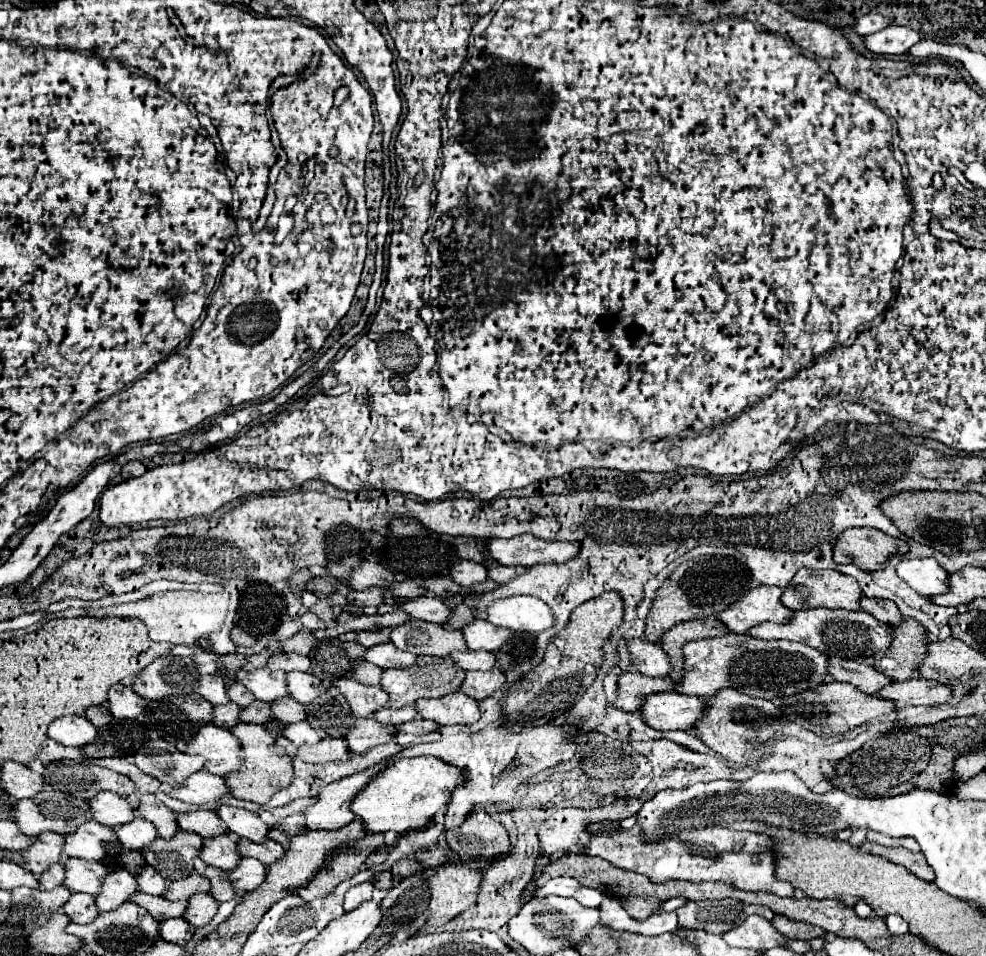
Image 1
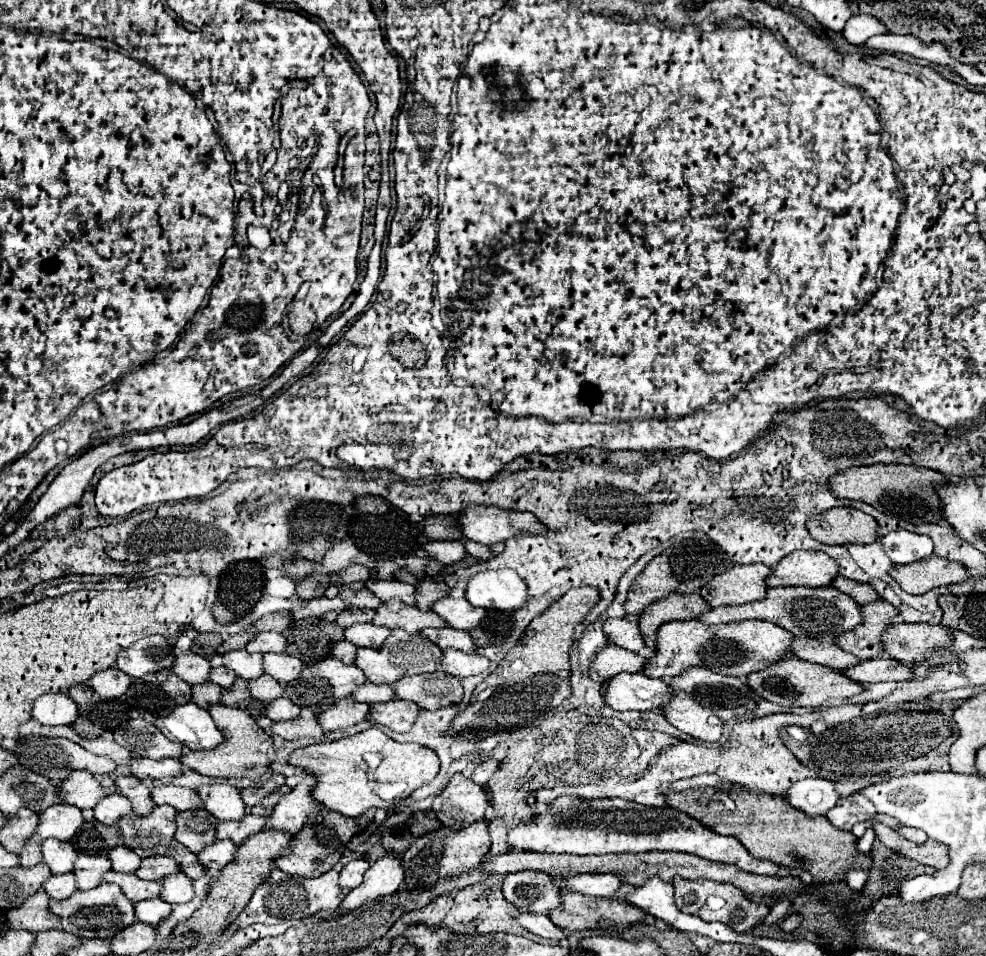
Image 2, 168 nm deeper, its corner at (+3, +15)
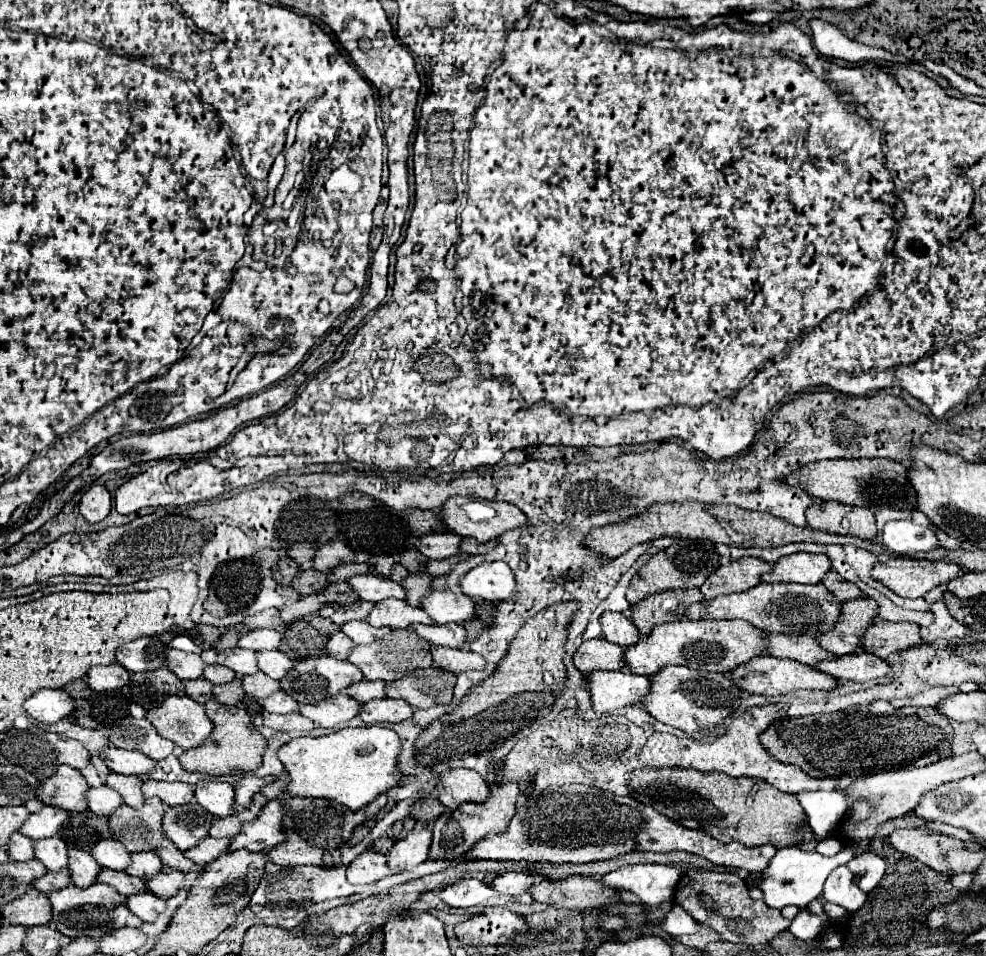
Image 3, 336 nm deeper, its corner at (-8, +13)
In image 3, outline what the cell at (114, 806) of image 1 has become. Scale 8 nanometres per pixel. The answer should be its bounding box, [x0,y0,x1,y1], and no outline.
[37,766,87,812]

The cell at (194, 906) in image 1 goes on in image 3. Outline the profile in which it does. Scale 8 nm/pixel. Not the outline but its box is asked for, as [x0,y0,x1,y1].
[147,868,185,898]

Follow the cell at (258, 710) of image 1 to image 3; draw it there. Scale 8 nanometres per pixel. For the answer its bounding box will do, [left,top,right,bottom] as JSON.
[213,678,245,706]

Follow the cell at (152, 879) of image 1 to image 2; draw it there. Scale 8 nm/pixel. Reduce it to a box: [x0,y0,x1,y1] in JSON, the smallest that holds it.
[108,846,140,874]

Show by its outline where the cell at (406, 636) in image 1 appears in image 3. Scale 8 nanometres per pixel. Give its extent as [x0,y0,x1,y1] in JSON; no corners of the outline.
[367,600,433,628]

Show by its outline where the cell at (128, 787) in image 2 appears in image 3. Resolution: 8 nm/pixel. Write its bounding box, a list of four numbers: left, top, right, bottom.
[105,774,145,808]

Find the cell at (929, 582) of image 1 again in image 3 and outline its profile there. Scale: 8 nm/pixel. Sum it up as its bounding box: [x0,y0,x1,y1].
[881,520,937,554]

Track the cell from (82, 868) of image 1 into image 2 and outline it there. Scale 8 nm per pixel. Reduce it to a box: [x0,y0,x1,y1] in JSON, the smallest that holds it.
[42,838,78,874]

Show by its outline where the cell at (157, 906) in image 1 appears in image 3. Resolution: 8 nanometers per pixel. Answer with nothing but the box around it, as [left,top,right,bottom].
[97,868,145,896]

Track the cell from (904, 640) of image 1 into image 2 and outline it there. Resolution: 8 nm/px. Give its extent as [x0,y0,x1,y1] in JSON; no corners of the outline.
[836,600,898,660]

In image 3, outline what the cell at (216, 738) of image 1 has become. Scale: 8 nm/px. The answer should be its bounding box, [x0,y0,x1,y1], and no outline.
[145,696,213,750]

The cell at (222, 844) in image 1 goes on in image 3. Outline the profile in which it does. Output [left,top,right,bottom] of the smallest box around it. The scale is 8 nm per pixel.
[163,804,213,850]

